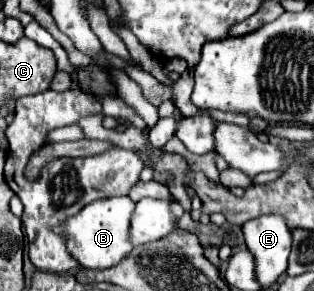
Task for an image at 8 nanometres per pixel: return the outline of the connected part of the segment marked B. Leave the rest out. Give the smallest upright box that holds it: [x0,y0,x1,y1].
[56,197,134,269]

